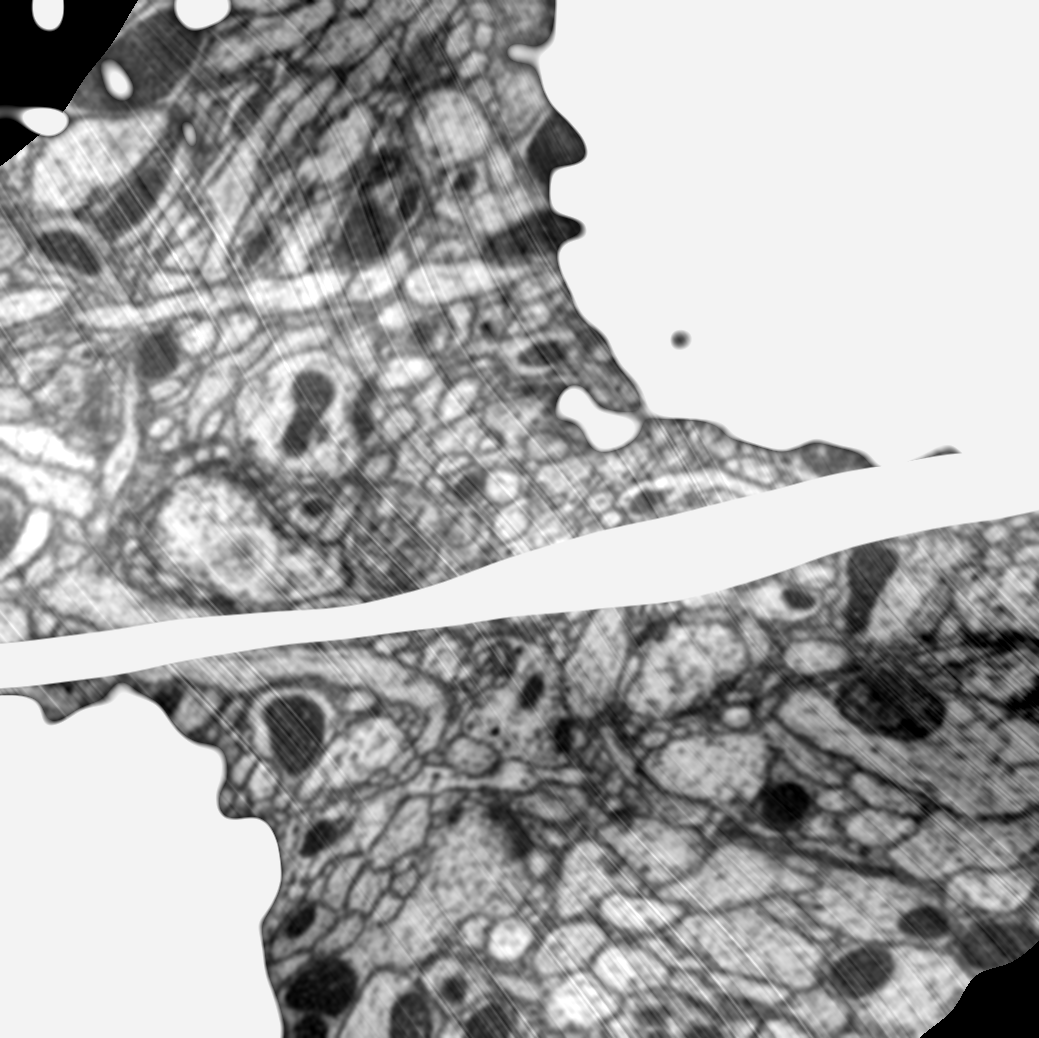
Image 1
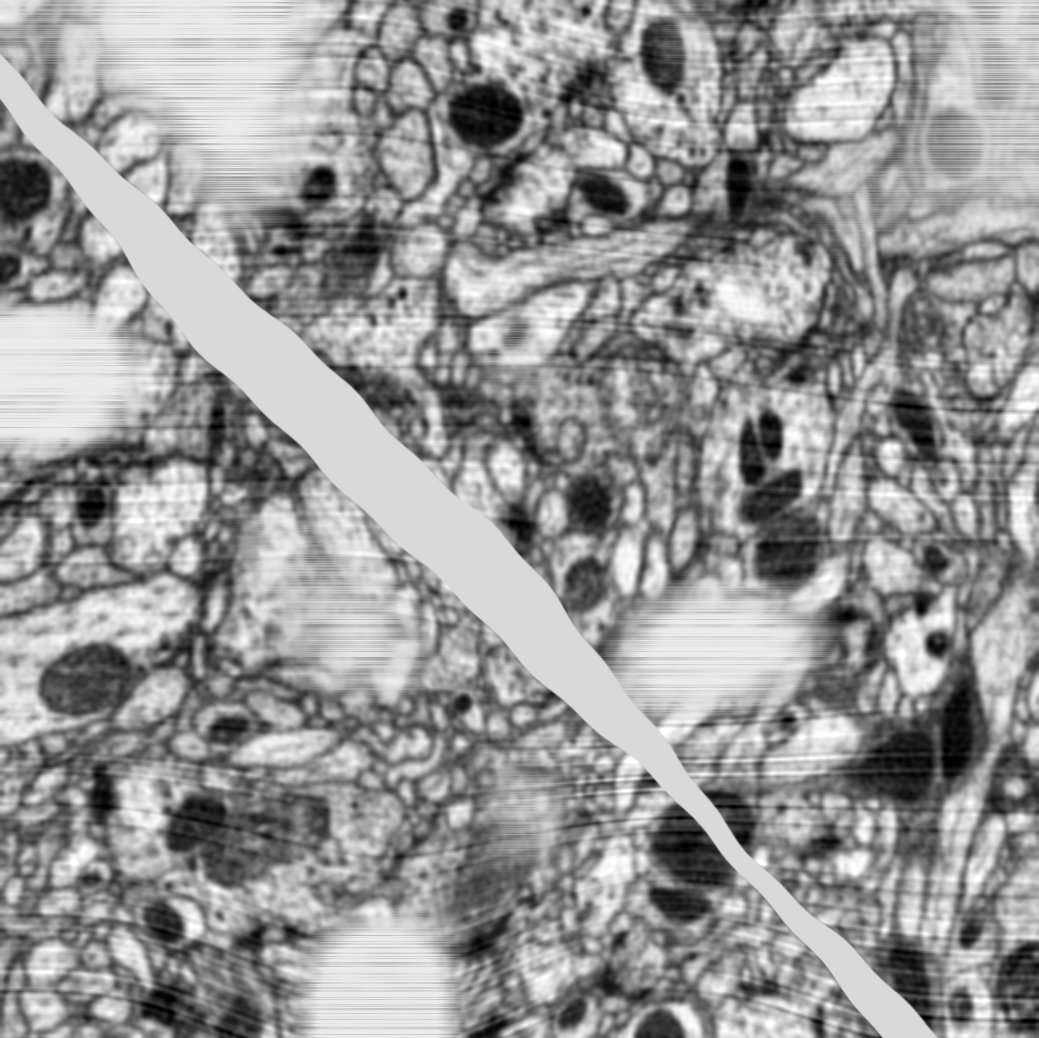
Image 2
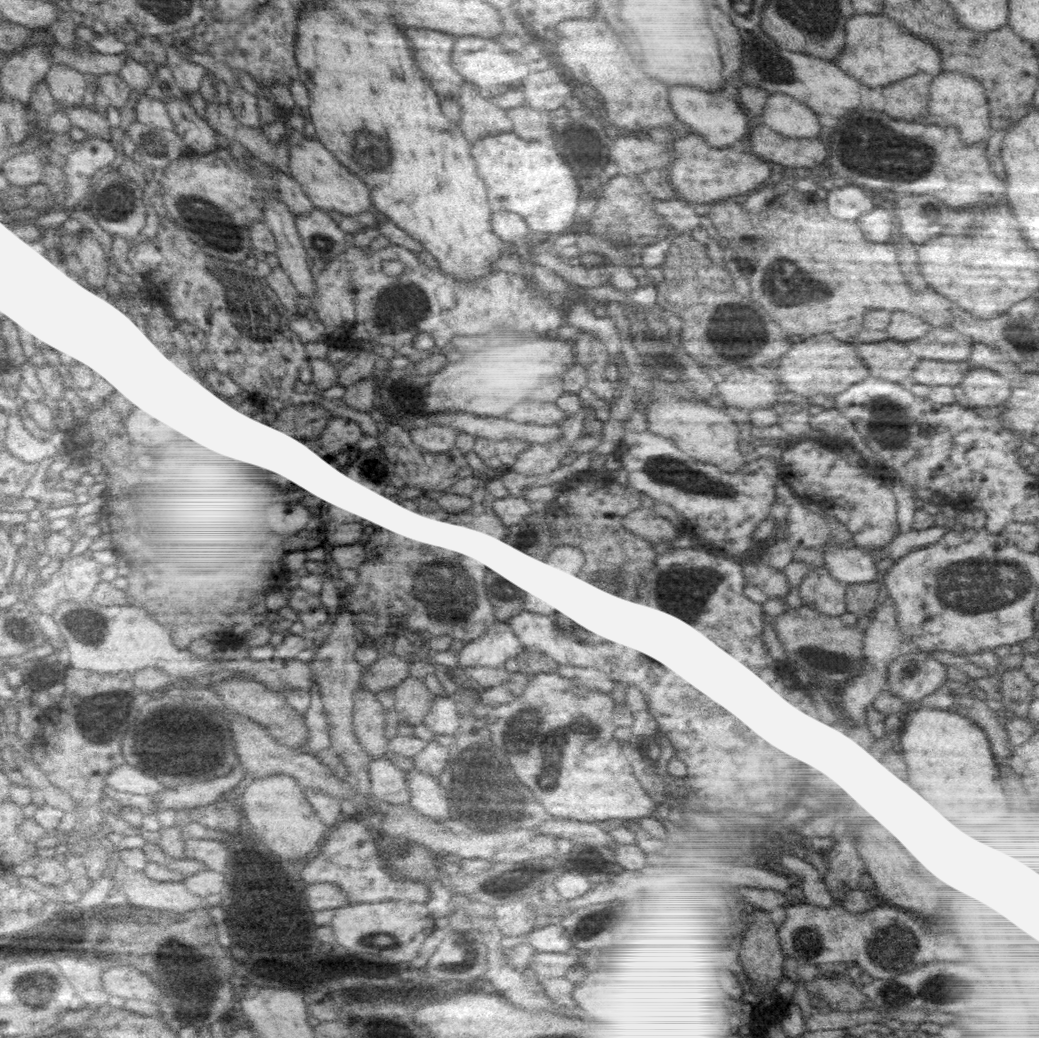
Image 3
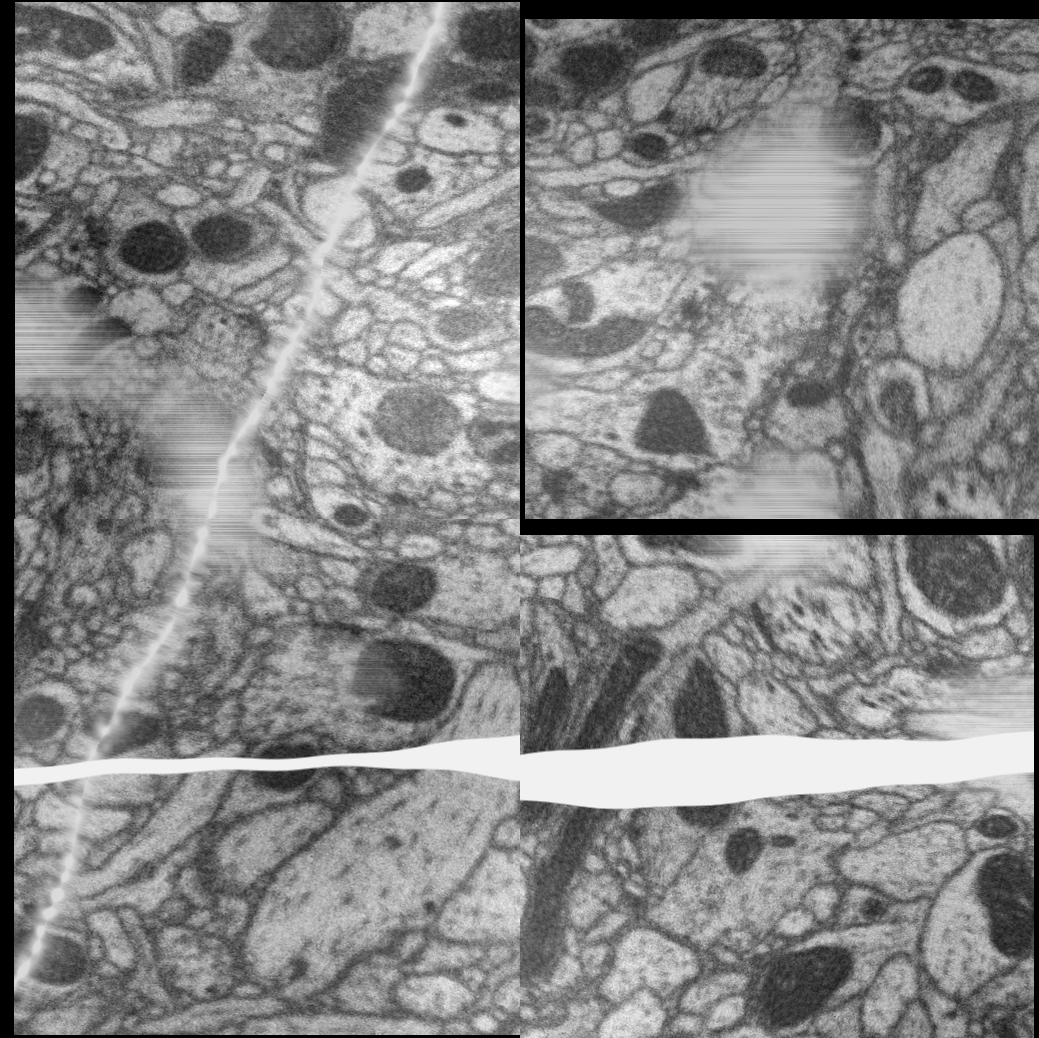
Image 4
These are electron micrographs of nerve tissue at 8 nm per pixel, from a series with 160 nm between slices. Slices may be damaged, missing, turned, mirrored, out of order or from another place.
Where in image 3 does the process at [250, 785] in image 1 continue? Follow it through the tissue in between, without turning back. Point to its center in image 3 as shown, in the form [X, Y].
[828, 473]

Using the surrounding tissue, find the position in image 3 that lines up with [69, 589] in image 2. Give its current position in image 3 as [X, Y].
[457, 111]

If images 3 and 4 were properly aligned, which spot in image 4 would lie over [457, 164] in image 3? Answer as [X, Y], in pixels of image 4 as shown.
[433, 891]

